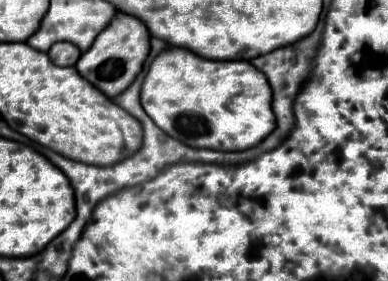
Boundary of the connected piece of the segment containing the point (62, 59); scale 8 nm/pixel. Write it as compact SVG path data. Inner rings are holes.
M55 43L49 49L49 59L53 59L57 65L75 65L79 55L81 51L73 43Z

